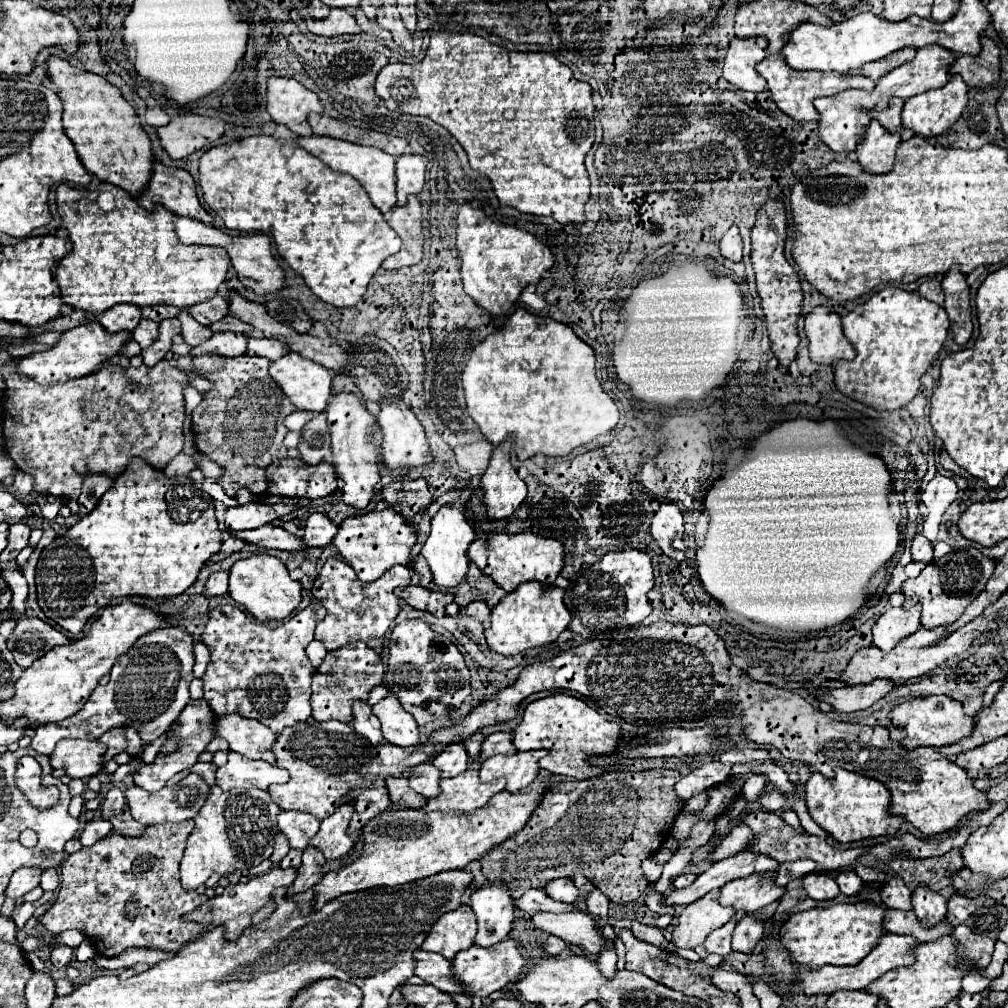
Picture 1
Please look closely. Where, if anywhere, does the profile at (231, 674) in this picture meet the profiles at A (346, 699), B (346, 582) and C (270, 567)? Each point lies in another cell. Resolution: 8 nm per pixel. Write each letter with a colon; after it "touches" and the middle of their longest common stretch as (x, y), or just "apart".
A: touches (310, 693)
B: touches (323, 618)
C: touches (253, 617)

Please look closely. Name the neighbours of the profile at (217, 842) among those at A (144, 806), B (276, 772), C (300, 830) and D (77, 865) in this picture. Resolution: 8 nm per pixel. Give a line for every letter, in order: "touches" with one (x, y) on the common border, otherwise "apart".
A: touches (203, 804)
B: touches (239, 787)
C: touches (277, 821)
D: touches (181, 860)

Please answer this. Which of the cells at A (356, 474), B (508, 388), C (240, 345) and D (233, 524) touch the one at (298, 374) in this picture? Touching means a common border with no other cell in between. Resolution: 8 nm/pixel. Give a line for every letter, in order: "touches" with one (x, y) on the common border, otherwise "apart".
A: touches (328, 401)
B: apart
C: apart
D: apart

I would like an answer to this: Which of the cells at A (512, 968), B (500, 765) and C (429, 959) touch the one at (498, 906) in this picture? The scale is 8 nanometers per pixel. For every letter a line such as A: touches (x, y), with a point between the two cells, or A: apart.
A: touches (491, 944)
B: apart
C: apart

